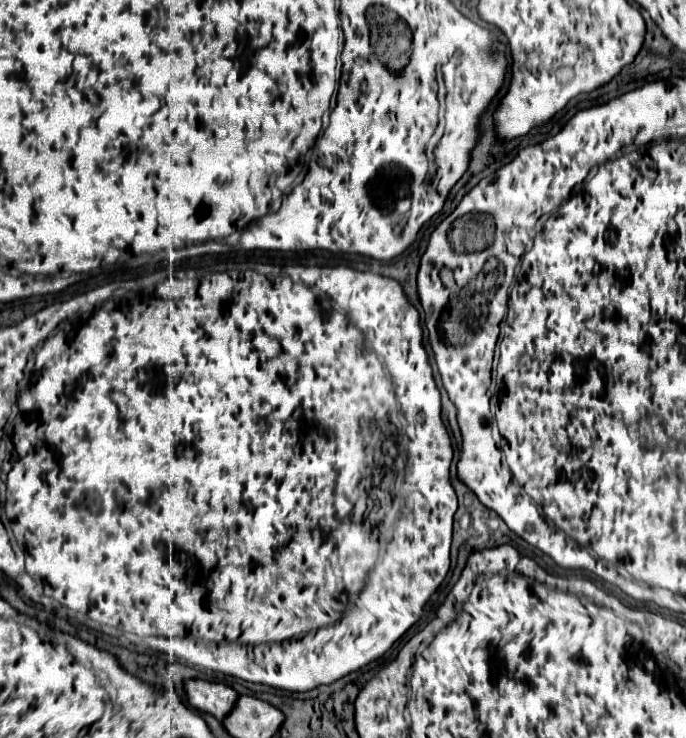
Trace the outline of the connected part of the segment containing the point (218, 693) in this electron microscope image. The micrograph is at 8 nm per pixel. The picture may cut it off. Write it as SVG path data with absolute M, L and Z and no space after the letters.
M186 679L184 693L186 693L188 703L194 709L202 713L210 713L216 719L224 719L238 699L232 687L222 685L222 683L202 681L202 679Z

